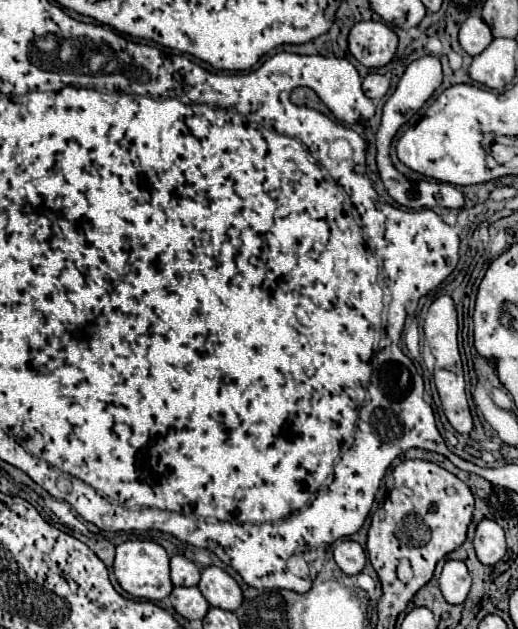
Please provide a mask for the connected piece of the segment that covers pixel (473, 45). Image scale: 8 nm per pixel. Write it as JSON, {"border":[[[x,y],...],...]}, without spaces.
{"border":[[[469,17],[459,29],[459,45],[469,53],[469,55],[479,55],[489,43],[493,41],[493,35],[489,33],[489,27],[481,17]]]}

